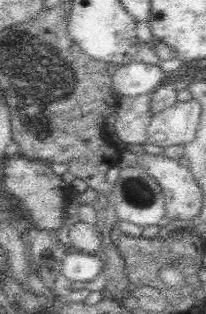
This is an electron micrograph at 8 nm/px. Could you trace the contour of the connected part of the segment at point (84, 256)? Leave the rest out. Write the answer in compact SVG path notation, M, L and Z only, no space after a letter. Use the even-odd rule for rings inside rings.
M71 250L64 258L61 272L73 283L88 283L96 278L102 266L103 263L94 254Z

